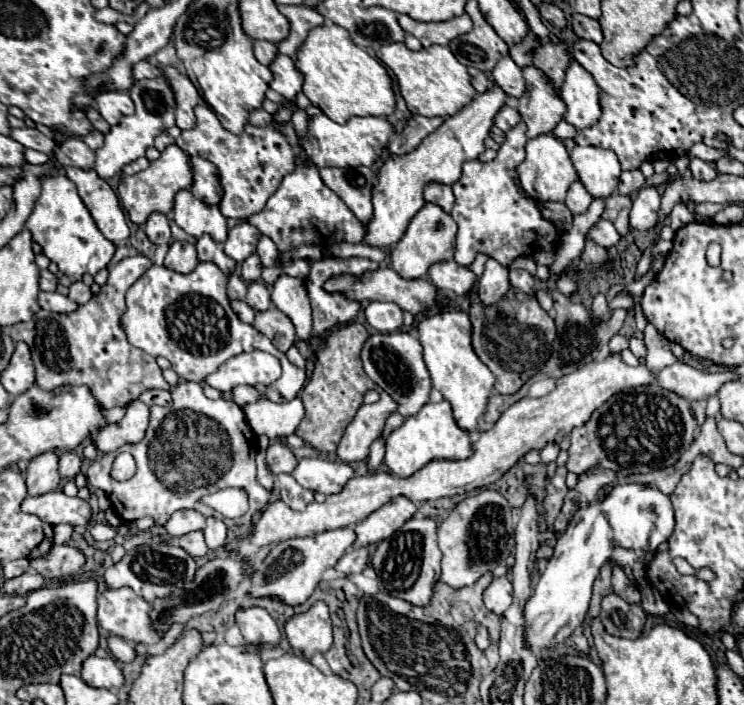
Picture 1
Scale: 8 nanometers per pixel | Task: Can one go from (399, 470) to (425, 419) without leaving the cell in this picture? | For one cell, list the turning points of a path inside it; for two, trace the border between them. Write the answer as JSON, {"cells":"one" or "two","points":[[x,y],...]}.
{"cells":"one","points":[[405,452]]}

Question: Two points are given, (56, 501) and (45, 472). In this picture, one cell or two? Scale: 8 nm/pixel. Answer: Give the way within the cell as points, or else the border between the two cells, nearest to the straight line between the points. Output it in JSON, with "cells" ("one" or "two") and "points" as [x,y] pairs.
{"cells":"two","points":[[28,495],[40,496],[40,494],[46,494],[46,492],[53,492],[54,490],[61,488]]}

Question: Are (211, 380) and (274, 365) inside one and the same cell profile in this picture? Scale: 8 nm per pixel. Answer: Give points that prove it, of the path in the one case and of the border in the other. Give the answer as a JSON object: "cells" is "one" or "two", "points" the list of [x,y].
{"cells":"one","points":[[242,372]]}

